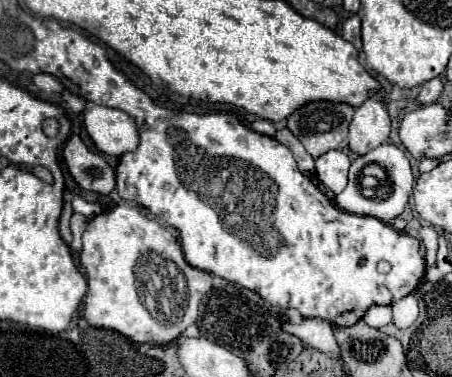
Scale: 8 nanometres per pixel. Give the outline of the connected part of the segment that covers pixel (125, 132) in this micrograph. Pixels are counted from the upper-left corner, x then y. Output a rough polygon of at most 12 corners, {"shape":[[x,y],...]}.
{"shape":[[87,102],[85,128],[103,154],[137,150],[127,112]]}

